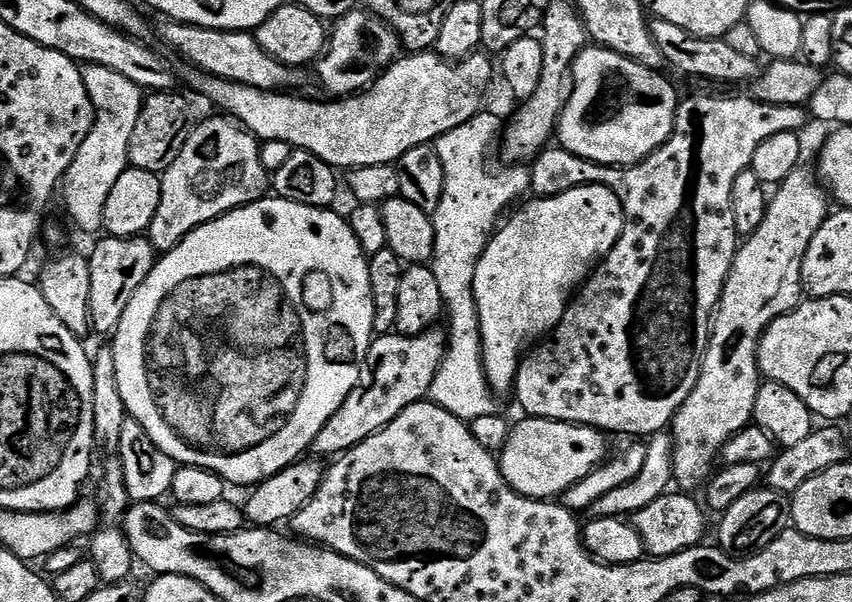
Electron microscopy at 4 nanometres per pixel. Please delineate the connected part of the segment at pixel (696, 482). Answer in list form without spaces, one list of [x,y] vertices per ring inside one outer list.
[[[807,166],[796,168],[794,174],[790,174],[790,178],[783,180],[771,193],[768,213],[762,226],[758,226],[758,230],[754,230],[754,234],[737,247],[730,274],[720,295],[720,303],[717,304],[714,313],[712,335],[708,337],[708,349],[704,355],[700,377],[670,425],[670,433],[675,441],[672,479],[677,489],[688,494],[703,489],[717,467],[718,457],[726,442],[730,442],[730,438],[734,438],[738,430],[753,423],[754,402],[758,398],[758,390],[762,383],[758,362],[760,339],[779,316],[793,312],[796,305],[801,303],[802,262],[806,258],[806,250],[814,234],[818,234],[818,230],[830,215],[828,204],[830,205],[829,193],[818,179],[817,173],[813,169],[811,172]]]

